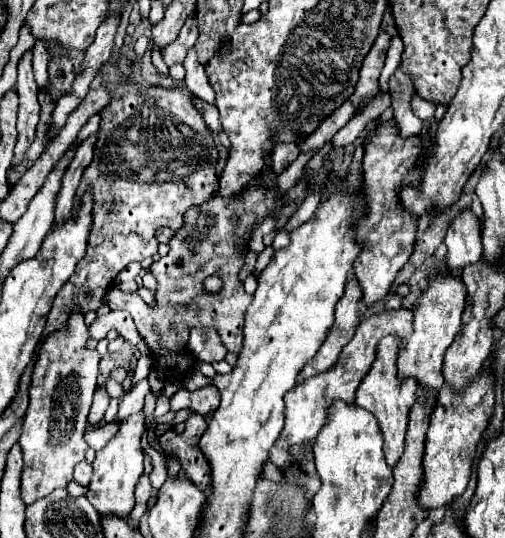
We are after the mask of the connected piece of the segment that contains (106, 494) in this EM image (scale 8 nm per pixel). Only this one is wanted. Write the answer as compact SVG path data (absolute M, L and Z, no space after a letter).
M141 410L119 422L117 434L97 452L93 460L93 478L89 484L87 498L101 516L127 518L135 506L133 492L139 476L143 474L143 448L141 448L143 430L145 430L145 412Z

